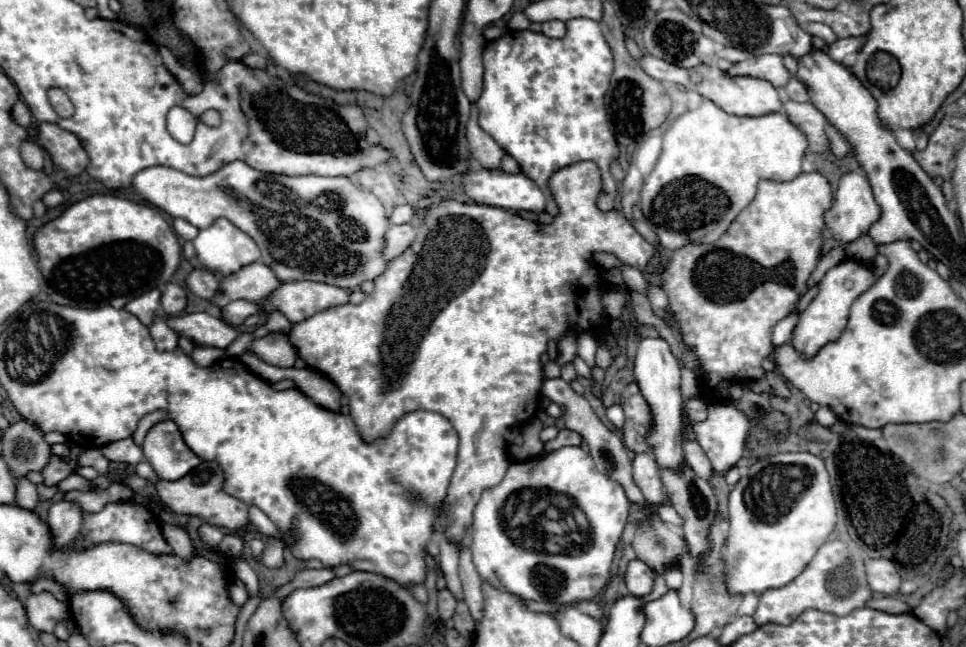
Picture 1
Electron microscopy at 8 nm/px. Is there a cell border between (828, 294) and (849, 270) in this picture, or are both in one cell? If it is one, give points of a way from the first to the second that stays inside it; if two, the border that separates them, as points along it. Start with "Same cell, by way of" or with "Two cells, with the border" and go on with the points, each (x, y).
Same cell, by way of (828, 281)

